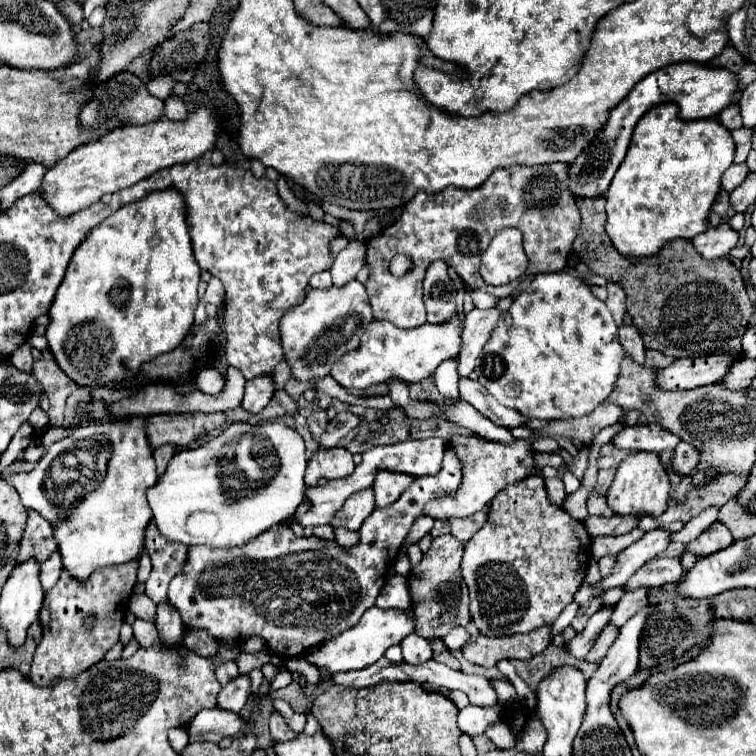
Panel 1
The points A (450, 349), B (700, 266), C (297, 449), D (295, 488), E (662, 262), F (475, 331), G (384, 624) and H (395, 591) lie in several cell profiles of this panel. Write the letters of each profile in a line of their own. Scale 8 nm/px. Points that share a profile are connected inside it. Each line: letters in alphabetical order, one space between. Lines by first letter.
A
B E
C D
F
G
H

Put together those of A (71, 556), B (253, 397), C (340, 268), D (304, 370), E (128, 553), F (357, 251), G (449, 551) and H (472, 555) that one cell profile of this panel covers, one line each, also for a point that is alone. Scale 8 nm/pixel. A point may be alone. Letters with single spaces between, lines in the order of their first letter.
A E
B
C F
D
G
H

